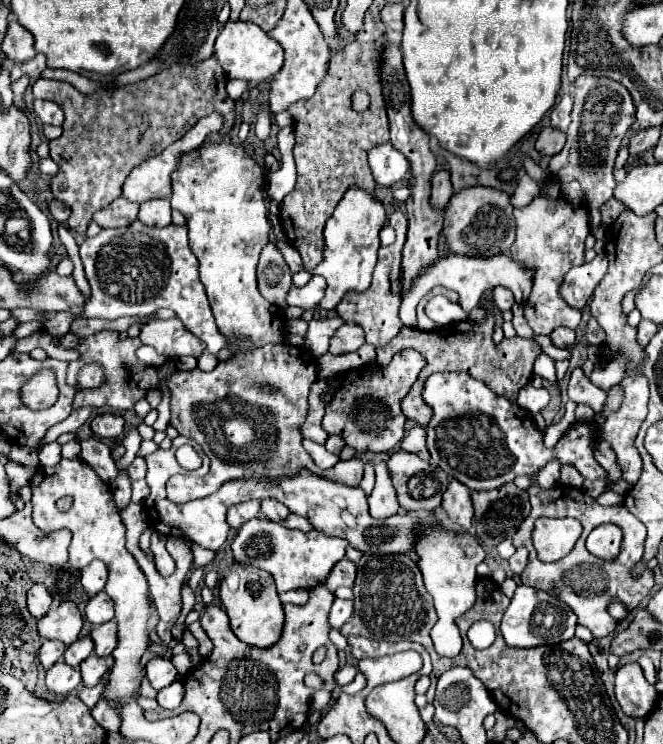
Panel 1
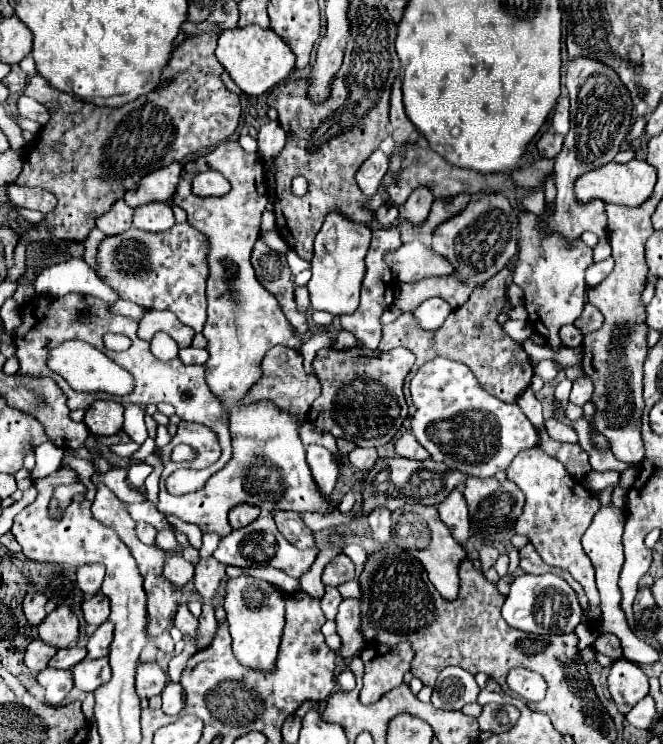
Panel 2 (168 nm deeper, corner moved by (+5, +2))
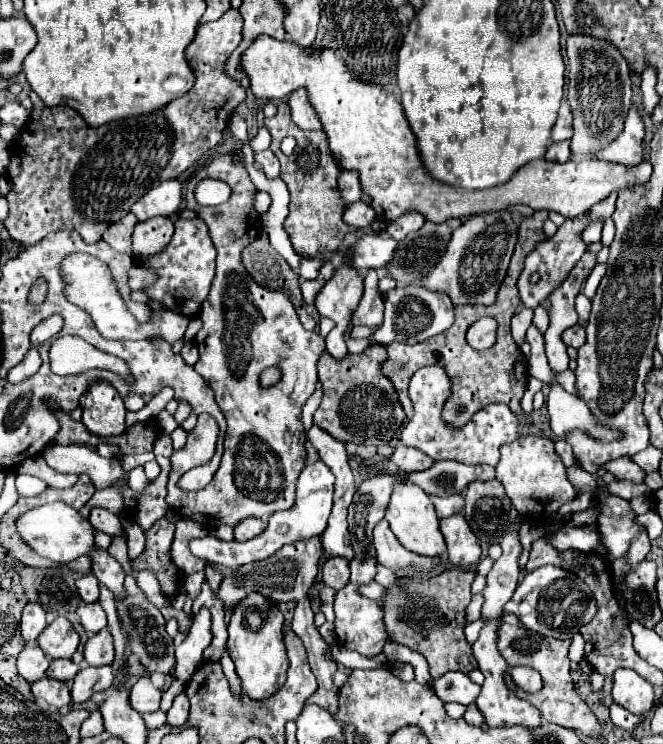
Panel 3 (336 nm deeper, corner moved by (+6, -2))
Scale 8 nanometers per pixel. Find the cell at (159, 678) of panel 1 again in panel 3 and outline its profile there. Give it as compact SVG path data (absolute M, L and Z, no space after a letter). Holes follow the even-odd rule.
M141 676L131 692L129 692L129 704L133 710L137 710L139 714L147 714L147 712L157 712L159 710L159 702L161 702L161 690L157 690L149 676Z

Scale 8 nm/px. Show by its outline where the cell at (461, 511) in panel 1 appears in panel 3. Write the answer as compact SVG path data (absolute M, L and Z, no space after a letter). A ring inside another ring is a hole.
M461 514L441 520L441 532L445 536L449 562L457 568L475 566L481 558L481 546L477 536L471 532L467 520Z

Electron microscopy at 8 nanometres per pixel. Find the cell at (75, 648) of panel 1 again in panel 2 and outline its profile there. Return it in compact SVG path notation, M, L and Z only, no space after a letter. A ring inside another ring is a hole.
M74 644L74 646L68 646L68 648L60 648L56 652L56 656L50 660L50 666L60 668L60 670L70 670L84 658L86 658L86 648Z

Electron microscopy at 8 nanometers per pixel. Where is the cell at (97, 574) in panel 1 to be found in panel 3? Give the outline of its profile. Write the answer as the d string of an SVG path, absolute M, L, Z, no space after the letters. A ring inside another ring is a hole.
M85 574L77 580L77 590L83 602L97 602L99 598L99 582L93 574Z

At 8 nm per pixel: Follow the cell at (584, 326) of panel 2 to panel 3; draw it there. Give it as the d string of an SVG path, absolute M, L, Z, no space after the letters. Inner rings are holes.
M583 292L575 298L575 310L577 310L577 314L579 314L579 318L581 318L581 320L587 320L587 318L589 318L591 302L585 298L585 294L583 294Z

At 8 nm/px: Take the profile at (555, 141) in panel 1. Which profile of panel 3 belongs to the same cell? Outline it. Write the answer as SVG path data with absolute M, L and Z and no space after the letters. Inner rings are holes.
M567 140L565 142L557 142L557 144L553 142L549 146L547 154L545 154L545 158L551 160L551 162L567 162L569 156L571 156L571 148L569 148L569 142Z

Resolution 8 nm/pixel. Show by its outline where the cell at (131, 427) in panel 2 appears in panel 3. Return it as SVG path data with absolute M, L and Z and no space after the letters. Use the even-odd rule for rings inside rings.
M127 394L127 398L125 398L125 408L127 408L127 410L137 412L137 410L141 410L143 406L145 406L143 394Z

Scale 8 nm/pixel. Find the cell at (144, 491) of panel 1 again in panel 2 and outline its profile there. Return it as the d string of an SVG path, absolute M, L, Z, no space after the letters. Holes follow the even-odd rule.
M148 464L130 466L130 468L128 468L128 482L130 482L134 488L142 488L142 486L144 486L144 480L148 478L150 472L152 472L152 466L148 466Z

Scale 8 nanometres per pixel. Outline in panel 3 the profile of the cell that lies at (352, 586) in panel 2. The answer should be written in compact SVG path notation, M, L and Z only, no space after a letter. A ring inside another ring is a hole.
M373 582L373 584L363 586L363 588L361 588L361 592L363 592L363 596L367 596L367 598L371 598L371 600L381 602L381 600L383 600L383 596L385 596L385 592L387 592L387 588L383 588L381 584Z

